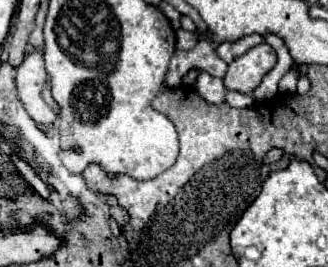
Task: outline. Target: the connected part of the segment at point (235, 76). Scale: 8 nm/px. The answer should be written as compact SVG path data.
M268 43L256 45L228 65L228 71L224 75L224 87L228 91L252 95L274 65L276 65L274 49Z

